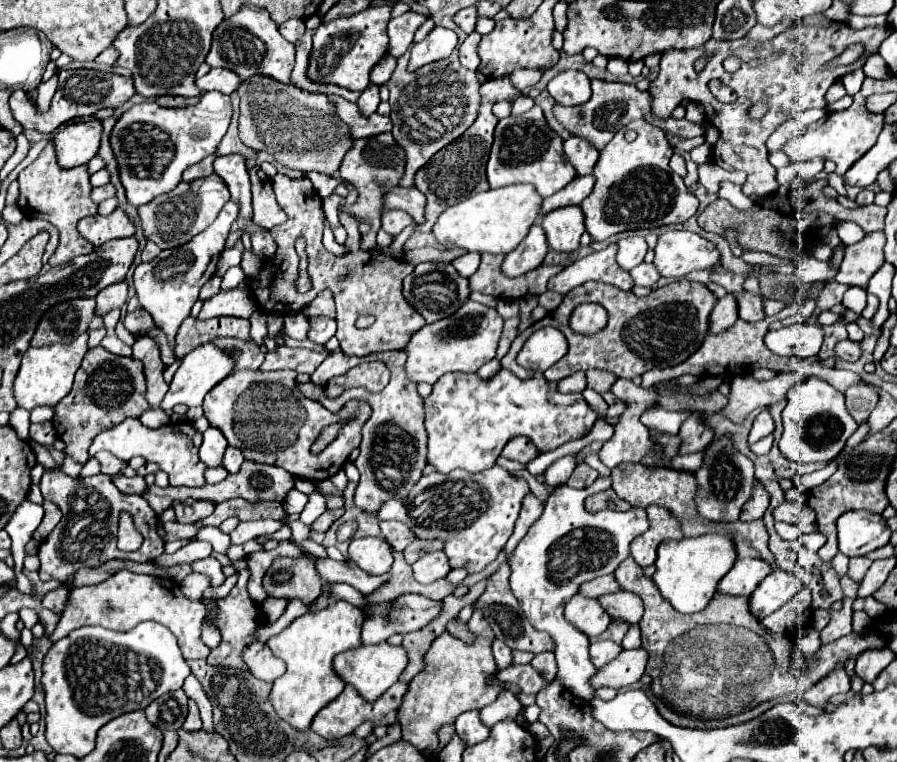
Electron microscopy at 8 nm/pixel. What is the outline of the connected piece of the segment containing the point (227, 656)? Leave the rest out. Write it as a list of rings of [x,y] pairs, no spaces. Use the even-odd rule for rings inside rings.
[[[241,570],[239,572],[239,582],[233,586],[229,596],[217,600],[219,614],[215,618],[215,624],[221,630],[221,644],[215,650],[211,650],[211,654],[207,656],[207,662],[213,664],[213,666],[229,666],[229,668],[247,670],[247,666],[241,660],[241,652],[247,644],[253,642],[253,632],[263,622],[261,608],[257,604],[253,604],[253,600],[247,594],[247,580],[249,580],[249,570]]]

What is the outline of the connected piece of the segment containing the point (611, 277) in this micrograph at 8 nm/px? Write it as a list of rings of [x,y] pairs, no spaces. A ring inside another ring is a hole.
[[[609,244],[605,250],[599,250],[581,260],[575,260],[559,274],[549,278],[547,288],[559,294],[567,294],[575,286],[581,286],[583,282],[597,280],[597,282],[613,284],[623,290],[631,290],[633,280],[629,272],[619,268],[619,264],[615,262],[615,254],[617,254],[617,244]]]

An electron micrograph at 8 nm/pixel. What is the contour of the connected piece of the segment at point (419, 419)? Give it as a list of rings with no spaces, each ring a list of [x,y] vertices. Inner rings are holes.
[[[335,350],[331,356],[323,360],[323,364],[313,372],[311,380],[307,384],[297,384],[297,390],[301,390],[307,398],[321,402],[330,412],[338,412],[338,408],[345,405],[347,400],[363,400],[371,406],[371,418],[364,424],[361,434],[362,442],[359,446],[359,458],[353,462],[357,470],[361,472],[361,482],[355,490],[355,506],[363,512],[369,512],[377,516],[377,510],[391,498],[407,498],[409,490],[419,482],[423,476],[423,468],[427,466],[427,434],[425,434],[425,400],[417,392],[417,384],[407,380],[405,370],[405,352],[403,350],[389,350],[389,352],[377,352],[371,356],[362,358],[341,354],[341,350]],[[364,360],[381,360],[391,372],[391,380],[379,394],[371,394],[367,390],[345,390],[339,398],[330,399],[323,396],[323,384],[327,380],[345,374],[353,366],[361,364]]]

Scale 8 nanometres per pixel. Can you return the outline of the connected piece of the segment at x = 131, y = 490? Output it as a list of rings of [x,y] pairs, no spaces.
[[[121,474],[121,476],[115,476],[113,482],[115,482],[115,486],[117,486],[121,492],[125,492],[125,494],[139,494],[139,496],[143,496],[145,490],[147,490],[147,484],[145,484],[145,480],[143,480],[141,476],[127,478],[127,476]]]

